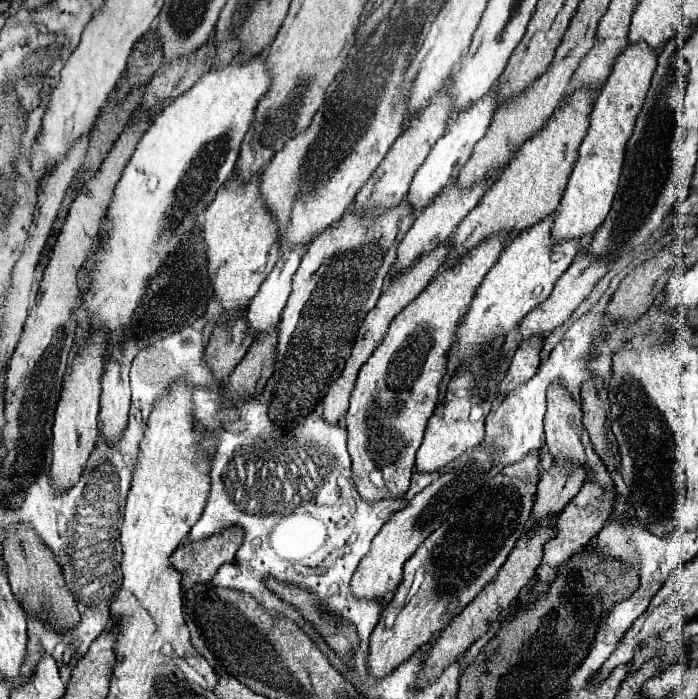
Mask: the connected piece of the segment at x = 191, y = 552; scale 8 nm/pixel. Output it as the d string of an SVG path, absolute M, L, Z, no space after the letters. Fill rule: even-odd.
M227 529L225 533L217 533L213 537L207 537L205 541L199 541L197 545L189 545L189 543L181 545L171 557L175 569L181 571L181 577L183 577L181 587L187 589L197 583L209 583L213 579L213 575L217 573L217 569L235 557L239 547L241 547L241 529Z

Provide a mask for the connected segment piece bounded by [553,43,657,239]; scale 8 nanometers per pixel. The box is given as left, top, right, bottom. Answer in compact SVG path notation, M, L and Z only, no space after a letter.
M647 43L631 45L621 53L621 57L615 59L611 75L605 81L595 101L587 137L579 147L579 159L573 167L569 185L557 209L557 217L553 225L555 239L585 237L587 233L595 231L607 217L613 197L619 189L621 169L625 163L625 145L633 135L637 115L643 109L655 65L657 65L657 53L651 51Z

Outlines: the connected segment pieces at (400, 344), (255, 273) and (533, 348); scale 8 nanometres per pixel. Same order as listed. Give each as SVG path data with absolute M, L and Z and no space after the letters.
M489 237L461 265L453 265L453 269L445 269L445 273L431 279L419 297L411 301L409 309L395 317L381 345L359 369L345 423L349 433L347 447L353 459L353 481L363 499L379 501L407 493L425 423L437 405L439 383L447 373L445 365L449 345L453 345L453 329L461 321L461 313L469 309L481 277L497 263L507 243L501 237Z
M233 173L233 177L217 191L217 197L207 207L203 241L207 247L209 277L215 285L215 295L207 305L205 319L217 319L219 323L223 311L249 305L249 301L261 287L261 281L265 281L267 273L279 259L279 227L267 205L263 205L259 179L261 173L257 173L253 181L241 181L241 177Z
M529 341L529 345L521 345L521 349L515 351L507 377L501 381L501 387L499 387L501 395L507 395L517 385L529 381L529 377L535 375L541 363L541 357L539 357L541 349L543 349L543 341Z

